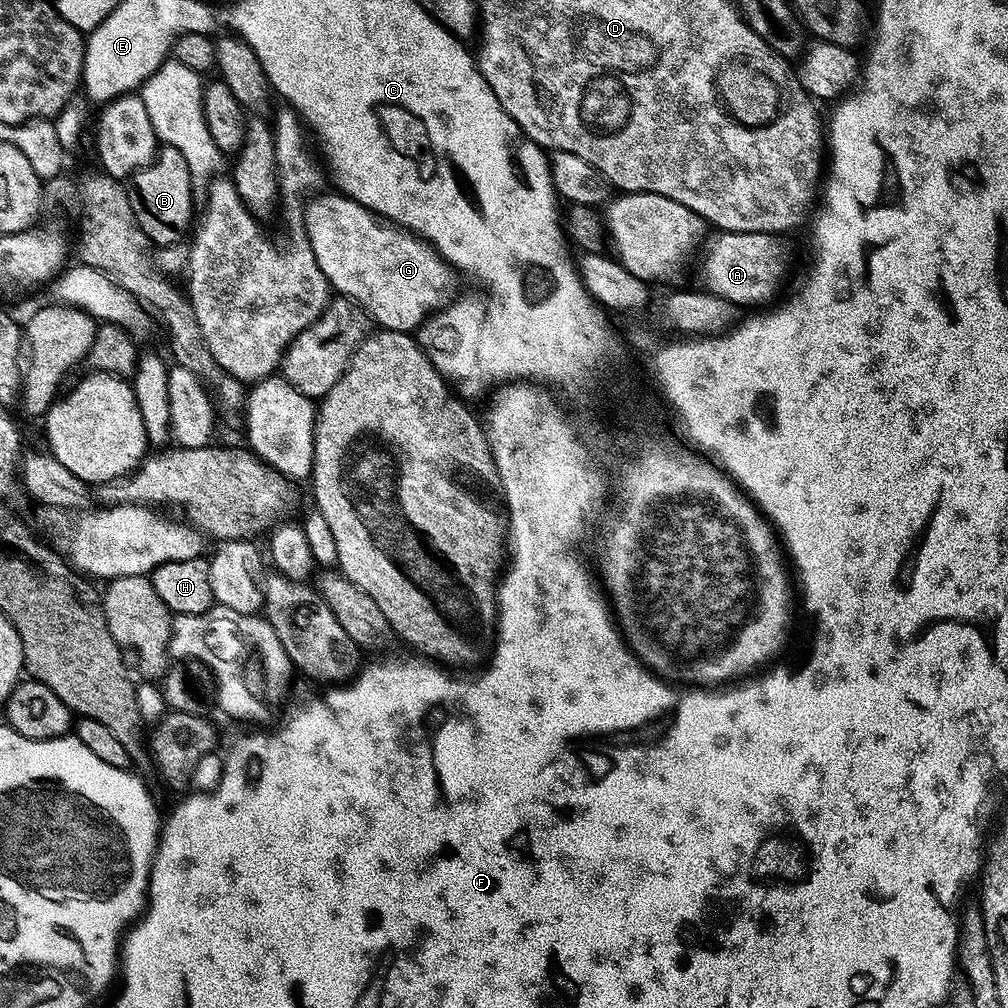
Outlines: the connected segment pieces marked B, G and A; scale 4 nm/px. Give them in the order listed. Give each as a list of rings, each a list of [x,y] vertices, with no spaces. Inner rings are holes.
[[[167,146],[159,149],[156,159],[146,168],[133,172],[130,177],[130,191],[128,201],[134,210],[134,218],[138,226],[148,235],[149,241],[156,246],[176,246],[179,240],[189,235],[190,227],[194,222],[194,212],[192,216],[192,187],[194,181],[191,176],[190,167],[187,166],[185,158],[177,149]]]
[[[322,193],[303,205],[304,232],[335,293],[351,300],[385,331],[407,333],[419,329],[429,314],[455,299],[455,269],[423,237],[382,219],[343,193]]]
[[[713,231],[703,237],[704,249],[700,252],[700,280],[705,289],[722,299],[739,306],[745,304],[764,304],[777,299],[776,291],[784,280],[784,271],[788,268],[788,256],[784,253],[784,244],[779,235],[770,232],[721,232]]]

